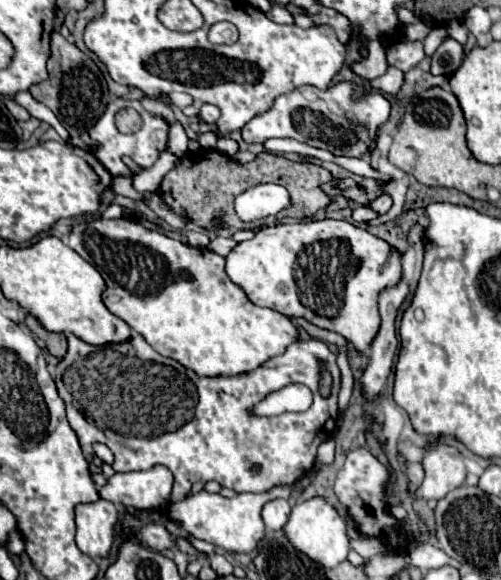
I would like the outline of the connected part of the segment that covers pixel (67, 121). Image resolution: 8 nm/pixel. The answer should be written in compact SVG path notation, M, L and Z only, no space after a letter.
M58 32L52 34L48 70L50 70L48 80L44 80L36 86L30 86L30 94L38 102L46 104L56 114L60 124L70 132L74 146L88 150L88 146L80 140L80 134L88 132L106 110L106 104L108 104L106 80L104 80L100 68L94 64L94 60L90 56L86 56L82 50L78 50L72 42L68 42Z

